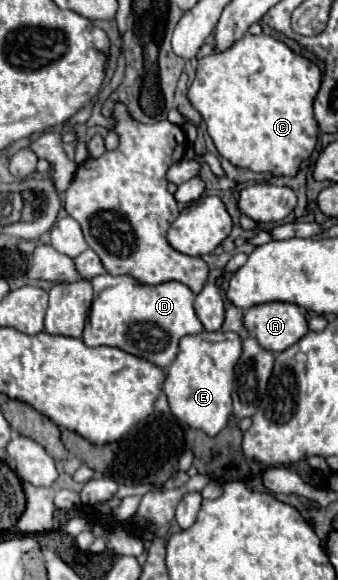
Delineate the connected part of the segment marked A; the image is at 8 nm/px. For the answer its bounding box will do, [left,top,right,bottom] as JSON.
[245,302,309,352]

